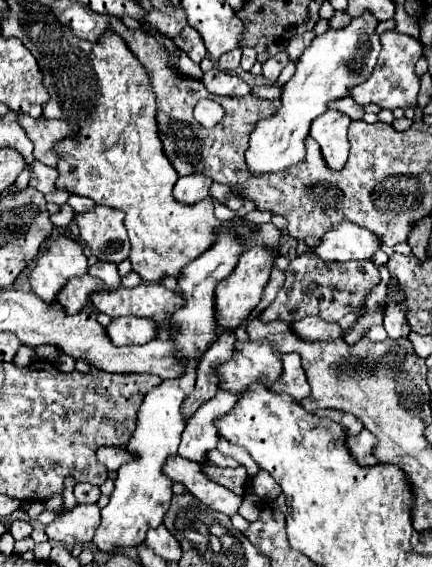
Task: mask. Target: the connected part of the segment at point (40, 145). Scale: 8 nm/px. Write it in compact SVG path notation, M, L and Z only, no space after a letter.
M20 115L18 123L24 127L26 135L34 143L34 157L50 167L56 167L60 161L60 155L56 153L54 145L68 137L74 137L76 133L72 127L68 127L68 123L58 119L34 119L30 115Z

